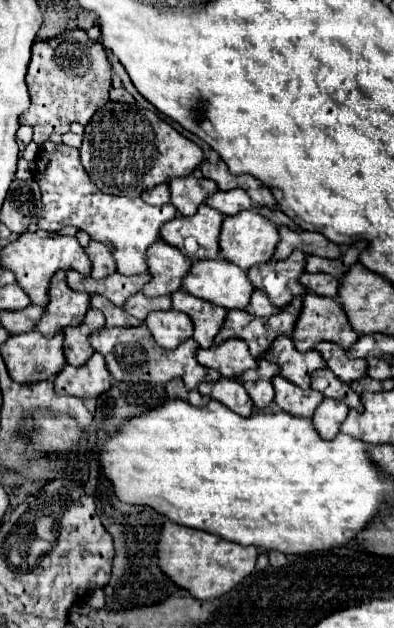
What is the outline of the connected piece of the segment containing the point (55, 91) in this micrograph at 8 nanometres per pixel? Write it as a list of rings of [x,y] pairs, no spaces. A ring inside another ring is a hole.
[[[70,30],[58,38],[36,42],[32,46],[32,60],[26,74],[26,84],[28,84],[32,104],[28,110],[20,114],[18,120],[20,124],[30,124],[34,128],[36,144],[44,144],[52,134],[66,134],[72,122],[80,122],[82,126],[86,126],[90,122],[90,116],[94,116],[94,112],[108,102],[110,82],[112,82],[112,66],[106,58],[106,52],[100,46],[100,42],[88,40],[84,30]]]

